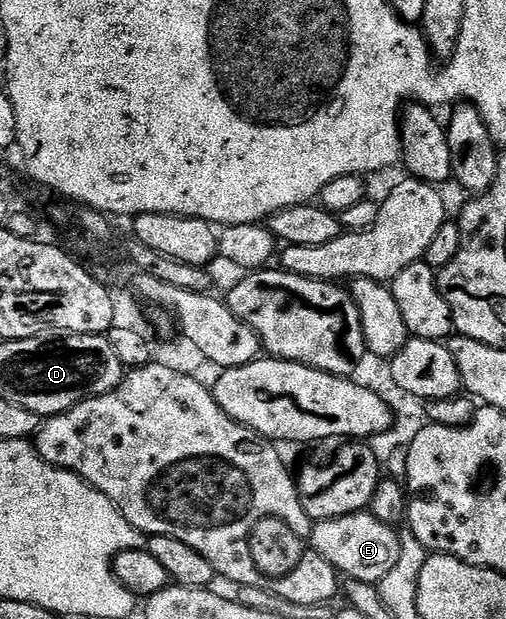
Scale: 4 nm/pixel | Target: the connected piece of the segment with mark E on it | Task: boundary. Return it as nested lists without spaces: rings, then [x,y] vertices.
[[[369,512],[314,522],[308,542],[317,554],[324,556],[324,560],[334,566],[339,575],[375,584],[388,576],[392,568],[396,568],[396,560],[400,560],[402,547],[399,531],[376,520],[376,516]]]

